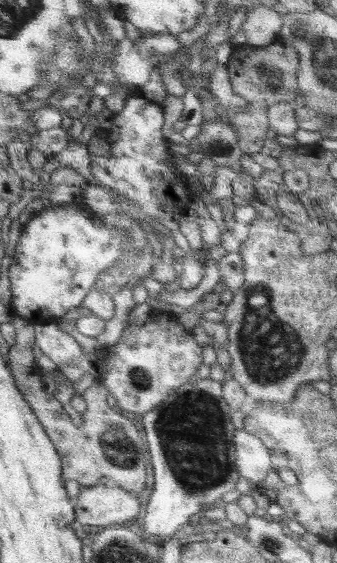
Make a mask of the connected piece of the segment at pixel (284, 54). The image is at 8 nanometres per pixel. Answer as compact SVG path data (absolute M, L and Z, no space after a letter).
M280 40L263 47L249 43L232 46L226 71L230 78L231 89L247 100L247 109L239 113L227 109L224 119L236 129L238 144L244 154L251 156L265 145L267 130L270 127L267 119L269 105L283 103L283 101L293 104L300 91L296 80L298 70L299 52L291 46L286 46Z

